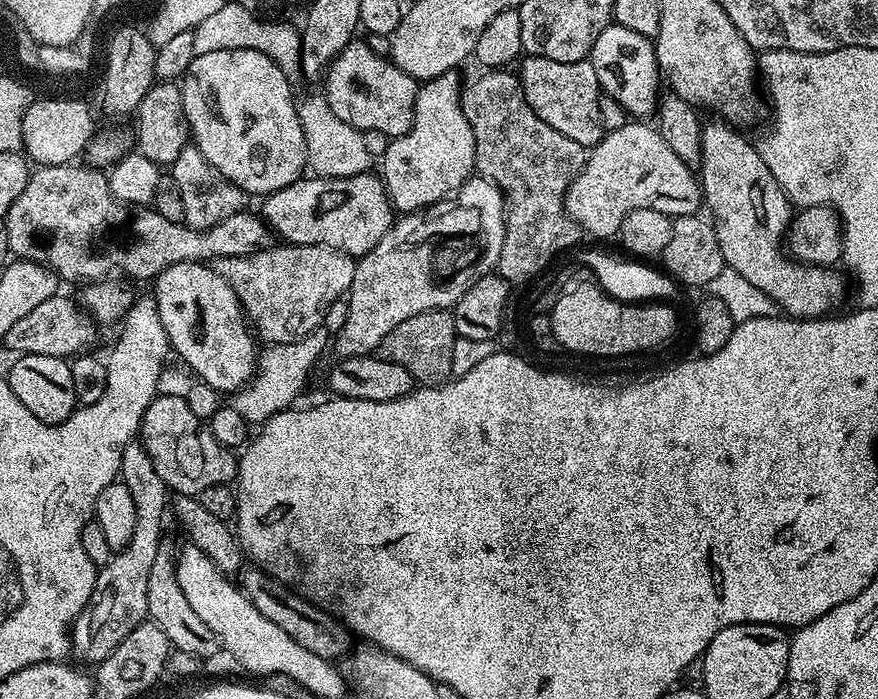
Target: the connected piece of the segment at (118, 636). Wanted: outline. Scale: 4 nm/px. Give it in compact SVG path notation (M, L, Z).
M133 442L124 448L119 477L133 499L134 533L130 542L113 555L112 561L97 571L92 599L88 607L80 611L70 628L70 644L74 649L74 656L85 660L80 661L85 665L92 664L91 666L99 666L103 660L110 658L110 654L118 650L122 638L126 638L130 630L149 619L146 586L150 583L150 566L154 566L154 558L164 538L162 526L170 502L169 489L162 482L141 443Z

